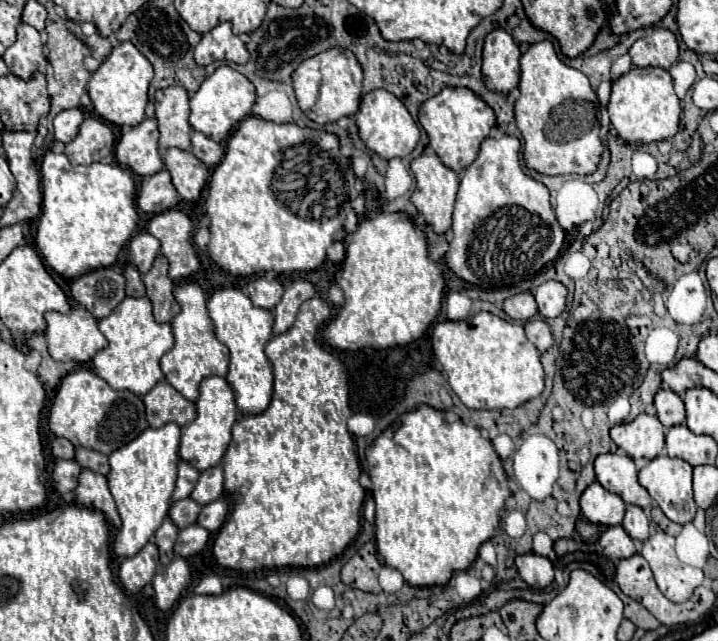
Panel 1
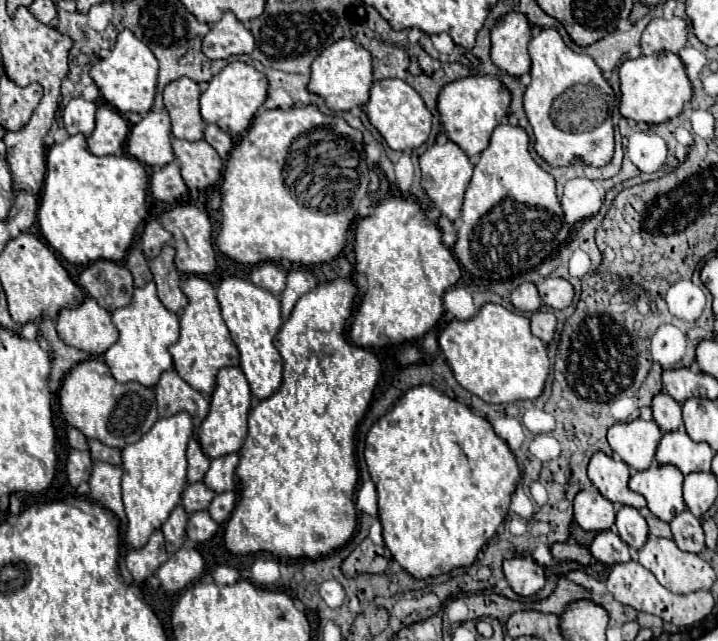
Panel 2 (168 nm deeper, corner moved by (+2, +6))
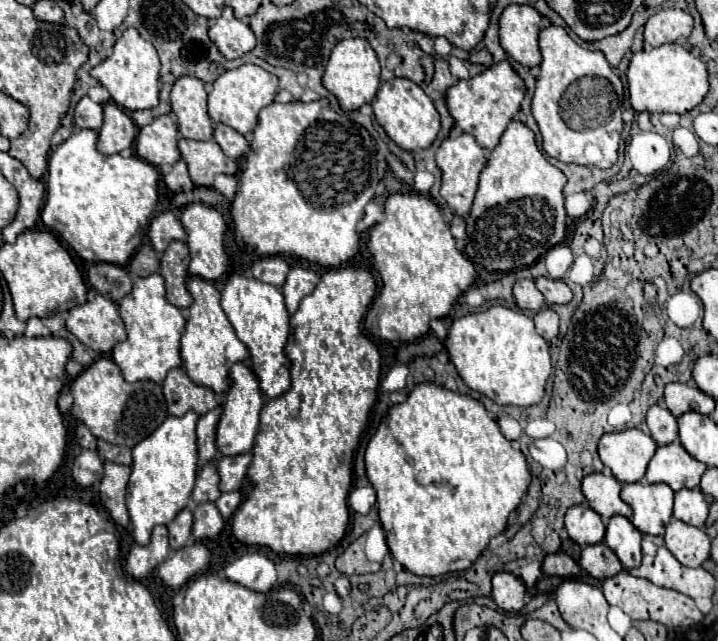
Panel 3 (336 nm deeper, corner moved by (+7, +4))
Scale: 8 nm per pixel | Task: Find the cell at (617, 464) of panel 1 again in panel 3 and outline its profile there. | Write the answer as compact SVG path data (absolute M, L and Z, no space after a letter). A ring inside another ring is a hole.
M591 473L581 481L581 491L587 499L587 505L595 513L599 513L605 521L615 515L623 515L627 519L631 517L631 507L621 501L619 497L621 483L615 481L615 477L603 473Z

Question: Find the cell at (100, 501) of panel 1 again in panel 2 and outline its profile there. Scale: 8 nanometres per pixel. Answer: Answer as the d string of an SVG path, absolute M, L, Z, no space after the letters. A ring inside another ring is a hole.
M96 461L90 473L90 497L102 507L110 509L122 523L126 523L124 505L120 497L120 469L110 463Z

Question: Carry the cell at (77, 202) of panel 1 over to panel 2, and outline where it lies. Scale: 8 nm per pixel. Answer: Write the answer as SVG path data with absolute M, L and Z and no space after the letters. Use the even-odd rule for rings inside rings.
M72 135L64 143L48 149L46 179L40 193L38 225L48 245L72 265L90 265L100 259L122 261L136 227L146 217L146 185L148 173L140 161L126 155L96 157L86 149L84 135Z

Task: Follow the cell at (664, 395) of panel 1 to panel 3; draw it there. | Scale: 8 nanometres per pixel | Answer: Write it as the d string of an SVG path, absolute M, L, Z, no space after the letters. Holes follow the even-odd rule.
M653 405L647 411L647 427L657 445L669 445L677 439L677 419L665 407Z

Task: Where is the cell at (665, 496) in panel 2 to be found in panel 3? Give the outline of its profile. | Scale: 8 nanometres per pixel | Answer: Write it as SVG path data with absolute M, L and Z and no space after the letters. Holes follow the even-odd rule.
M625 483L621 499L633 509L631 523L637 531L647 535L665 535L665 527L673 515L673 491L667 485Z

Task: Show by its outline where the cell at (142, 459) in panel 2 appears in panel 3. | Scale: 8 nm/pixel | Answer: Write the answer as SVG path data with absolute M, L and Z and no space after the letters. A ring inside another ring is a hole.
M195 411L185 413L183 417L169 415L167 421L133 447L133 473L127 485L127 507L133 525L133 539L139 545L147 545L155 525L167 525L175 515L187 507L195 479L199 473L197 465L197 425L199 415Z

